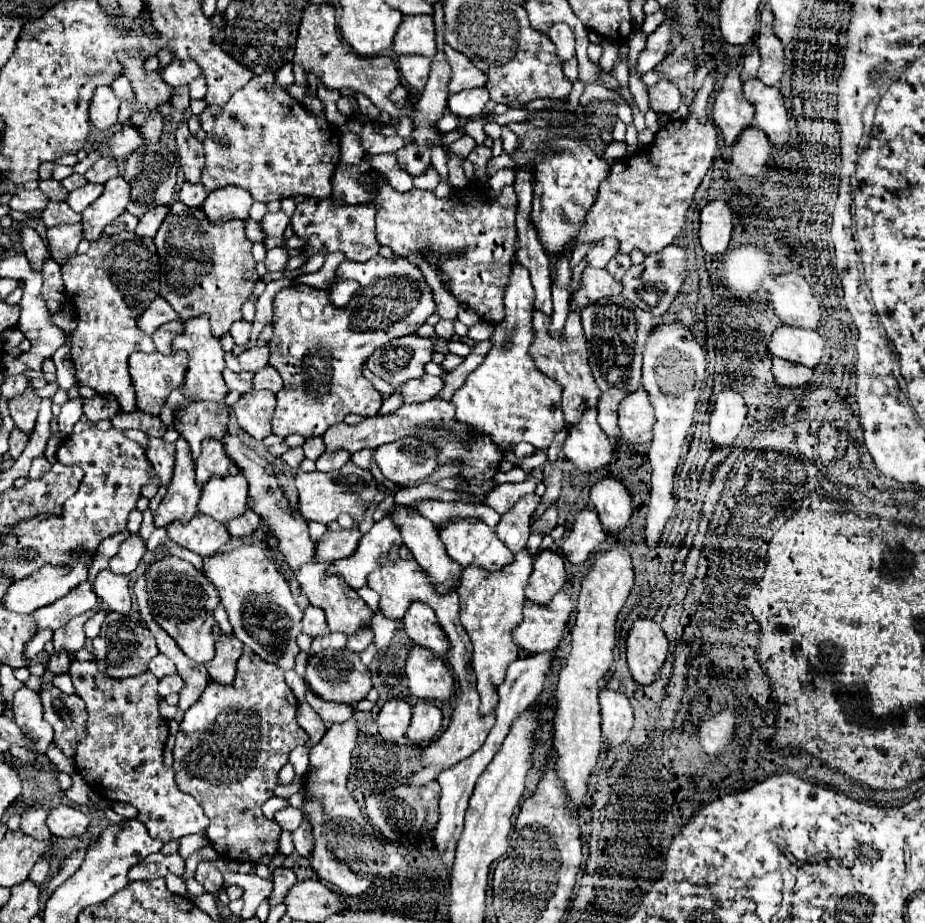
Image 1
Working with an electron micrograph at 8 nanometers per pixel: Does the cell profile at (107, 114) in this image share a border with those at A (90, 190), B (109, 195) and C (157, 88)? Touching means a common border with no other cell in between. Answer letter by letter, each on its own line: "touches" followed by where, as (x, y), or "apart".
A: apart
B: apart
C: touches (118, 110)

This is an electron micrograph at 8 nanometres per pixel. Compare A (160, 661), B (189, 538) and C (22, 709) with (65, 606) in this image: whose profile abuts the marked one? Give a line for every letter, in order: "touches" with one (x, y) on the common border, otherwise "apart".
A: apart
B: apart
C: apart

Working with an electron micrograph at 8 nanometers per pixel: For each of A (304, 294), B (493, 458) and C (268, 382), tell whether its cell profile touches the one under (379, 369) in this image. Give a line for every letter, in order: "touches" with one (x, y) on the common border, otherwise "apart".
A: touches (388, 342)
B: apart
C: apart

